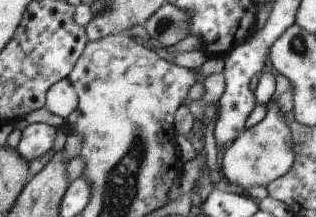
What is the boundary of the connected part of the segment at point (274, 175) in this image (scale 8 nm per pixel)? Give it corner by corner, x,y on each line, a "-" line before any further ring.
274,105
273,108
268,108
264,119
244,129
222,152
222,161
220,166
221,173
230,182
244,190
249,186
266,186
274,179
280,178
283,174
289,171
289,166
293,161
292,139
290,129
284,123
284,116

